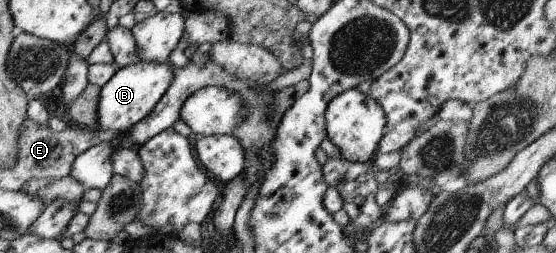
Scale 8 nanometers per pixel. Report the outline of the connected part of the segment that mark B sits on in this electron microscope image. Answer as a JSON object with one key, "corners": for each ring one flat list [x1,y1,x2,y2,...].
{"corners":[[137,62,119,68,103,87,100,87,96,107,96,129,123,132,143,119,165,93,172,80,173,70,167,63]]}

